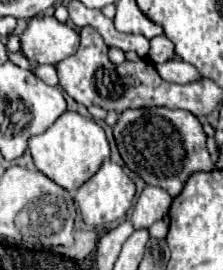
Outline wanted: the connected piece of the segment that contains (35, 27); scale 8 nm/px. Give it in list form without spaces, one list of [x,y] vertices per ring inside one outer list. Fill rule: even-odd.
[[[32,17],[20,35],[22,53],[32,63],[52,63],[70,57],[80,45],[80,35],[56,17]]]

